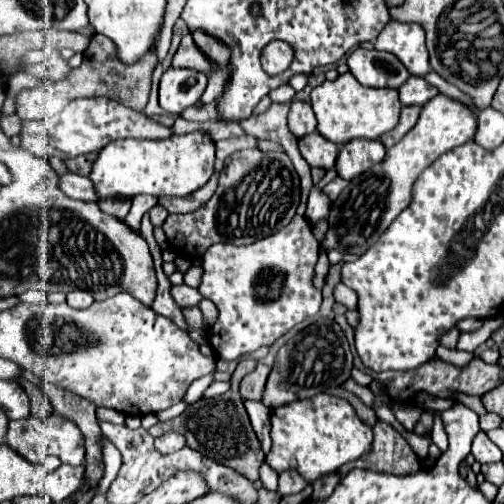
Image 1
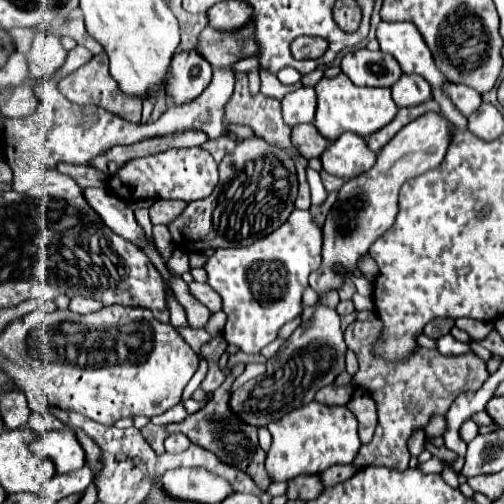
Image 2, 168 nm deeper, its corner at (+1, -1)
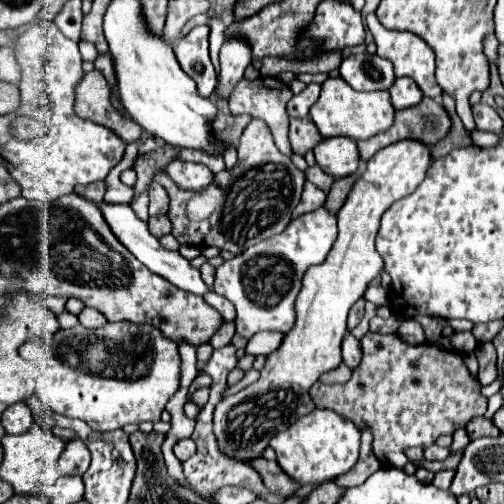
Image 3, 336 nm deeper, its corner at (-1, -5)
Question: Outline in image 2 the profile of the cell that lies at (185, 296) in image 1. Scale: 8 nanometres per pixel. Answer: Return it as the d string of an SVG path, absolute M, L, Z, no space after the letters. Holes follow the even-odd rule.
M192 282L192 284L188 284L188 288L190 288L190 294L192 294L196 300L200 300L210 312L218 312L218 310L222 308L222 304L220 304L220 296L218 296L208 284Z

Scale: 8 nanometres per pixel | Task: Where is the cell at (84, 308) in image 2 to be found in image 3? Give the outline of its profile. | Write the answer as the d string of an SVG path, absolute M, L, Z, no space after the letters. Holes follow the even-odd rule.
M84 308L78 318L80 318L80 324L84 328L90 328L90 330L96 330L96 328L106 324L106 318L98 310L92 310L92 308Z

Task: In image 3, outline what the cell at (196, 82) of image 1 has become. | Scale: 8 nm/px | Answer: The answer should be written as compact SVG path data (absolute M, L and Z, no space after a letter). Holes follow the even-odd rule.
M196 26L174 44L174 54L180 68L198 84L202 96L212 96L218 82L208 54L208 34L208 26Z

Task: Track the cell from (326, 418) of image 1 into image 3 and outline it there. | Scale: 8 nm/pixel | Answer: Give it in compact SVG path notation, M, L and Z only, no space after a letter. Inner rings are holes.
M312 410L308 414L304 414L302 418L298 418L286 432L280 432L278 436L274 436L274 440L270 442L270 446L276 452L278 464L280 468L296 482L300 484L322 484L328 482L332 478L338 478L342 474L346 474L358 460L358 448L360 448L360 430L346 418L342 418L340 414L332 412L332 410Z

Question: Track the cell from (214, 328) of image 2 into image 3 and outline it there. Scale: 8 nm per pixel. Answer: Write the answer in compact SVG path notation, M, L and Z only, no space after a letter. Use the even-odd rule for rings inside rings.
M226 322L226 324L222 324L222 328L220 328L220 330L216 332L216 336L210 340L212 348L224 348L224 346L228 346L230 340L232 340L232 336L234 336L234 332L236 332L234 322Z

